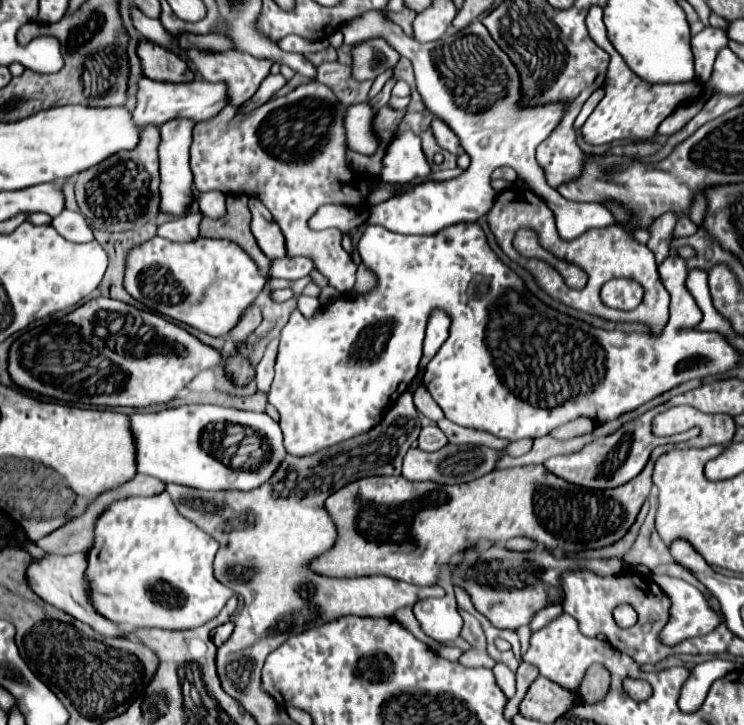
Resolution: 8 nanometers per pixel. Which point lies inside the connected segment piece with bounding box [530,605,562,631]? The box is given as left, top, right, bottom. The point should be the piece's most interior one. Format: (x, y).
(551, 612)

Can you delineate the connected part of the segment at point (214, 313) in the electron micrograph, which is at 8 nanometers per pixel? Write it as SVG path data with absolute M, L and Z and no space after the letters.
M152 237L150 241L140 243L126 255L124 269L124 289L148 309L170 317L174 321L186 323L208 335L228 333L240 319L240 315L256 301L266 279L262 277L258 265L252 257L228 239L196 239L192 243L174 243L162 237Z

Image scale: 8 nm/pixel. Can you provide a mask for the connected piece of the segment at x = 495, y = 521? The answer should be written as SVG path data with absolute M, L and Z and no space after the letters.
M660 445L650 455L650 463L636 475L630 483L616 489L586 489L572 485L554 473L546 471L544 465L510 467L504 471L492 469L482 479L462 485L438 485L434 481L408 481L400 477L364 477L338 491L326 499L326 511L334 525L338 527L338 539L326 555L320 555L310 569L326 577L360 577L360 575L386 575L412 585L434 585L438 577L438 567L450 563L454 553L462 553L466 547L476 545L482 539L510 539L510 537L530 537L550 551L578 551L578 549L598 549L620 539L628 527L634 523L644 499L652 489L652 469L654 461L668 451L670 445Z

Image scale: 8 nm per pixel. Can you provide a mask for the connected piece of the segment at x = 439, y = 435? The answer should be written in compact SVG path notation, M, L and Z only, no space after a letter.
M436 425L424 427L424 429L420 431L418 447L420 447L422 451L438 451L438 449L442 449L446 443L448 443L446 435L444 435Z

